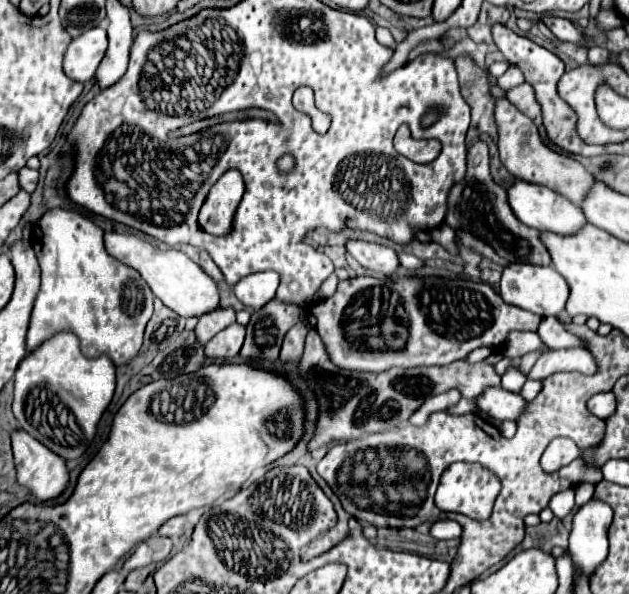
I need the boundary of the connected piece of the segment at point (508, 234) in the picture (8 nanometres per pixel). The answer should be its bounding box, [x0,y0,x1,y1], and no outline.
[445,141,551,265]

